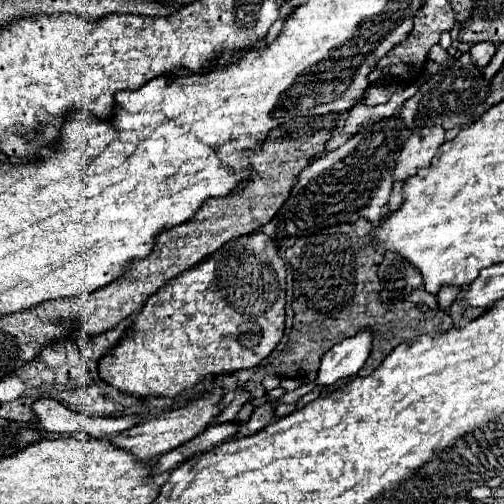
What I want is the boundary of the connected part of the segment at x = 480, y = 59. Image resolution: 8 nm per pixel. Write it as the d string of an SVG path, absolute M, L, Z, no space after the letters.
M480 42L480 44L476 44L476 46L470 48L472 62L476 66L480 66L480 68L484 68L492 60L494 52L496 52L496 44L488 44L488 42Z

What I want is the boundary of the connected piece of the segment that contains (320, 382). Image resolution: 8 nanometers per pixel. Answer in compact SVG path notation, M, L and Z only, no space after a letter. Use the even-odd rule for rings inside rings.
M360 332L358 336L336 344L324 354L324 360L320 362L316 386L332 386L342 378L358 374L370 354L370 348L372 332Z

